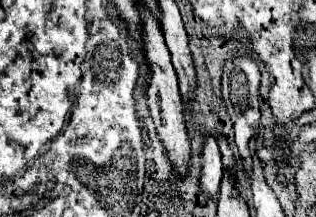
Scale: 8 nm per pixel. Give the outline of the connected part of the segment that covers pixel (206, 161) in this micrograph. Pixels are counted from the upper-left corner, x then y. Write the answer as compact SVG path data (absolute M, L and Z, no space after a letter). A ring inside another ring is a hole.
M205 134L207 142L203 144L203 168L201 168L201 188L205 194L215 196L219 192L219 182L223 174L221 166L221 152L217 146L217 140L209 134Z

